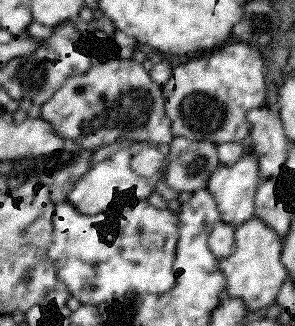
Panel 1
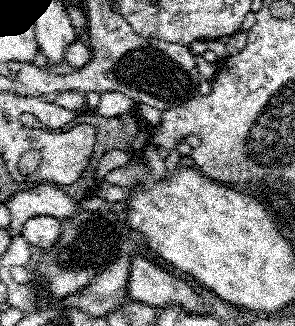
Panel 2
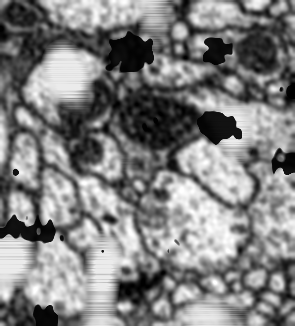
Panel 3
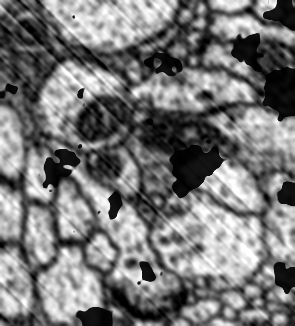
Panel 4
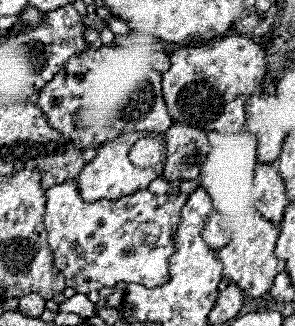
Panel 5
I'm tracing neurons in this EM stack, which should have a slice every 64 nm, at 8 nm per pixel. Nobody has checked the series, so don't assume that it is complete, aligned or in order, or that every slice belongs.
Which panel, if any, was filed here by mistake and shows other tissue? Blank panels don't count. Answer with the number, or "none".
2

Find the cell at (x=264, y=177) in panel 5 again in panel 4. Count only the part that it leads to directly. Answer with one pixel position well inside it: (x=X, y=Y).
(x=41, y=236)

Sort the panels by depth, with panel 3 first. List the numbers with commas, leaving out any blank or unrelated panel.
3, 4, 1, 5

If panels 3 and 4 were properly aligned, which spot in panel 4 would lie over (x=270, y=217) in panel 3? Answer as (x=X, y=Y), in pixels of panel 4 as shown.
(x=287, y=230)

